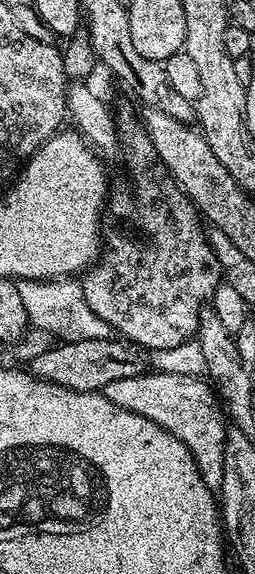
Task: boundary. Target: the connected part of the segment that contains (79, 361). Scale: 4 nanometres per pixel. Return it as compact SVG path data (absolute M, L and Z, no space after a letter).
M85 339L84 342L56 343L48 351L29 361L28 369L40 380L50 381L53 385L81 393L96 393L102 391L110 380L136 376L140 372L138 364L141 361L144 361L143 354L125 340Z

